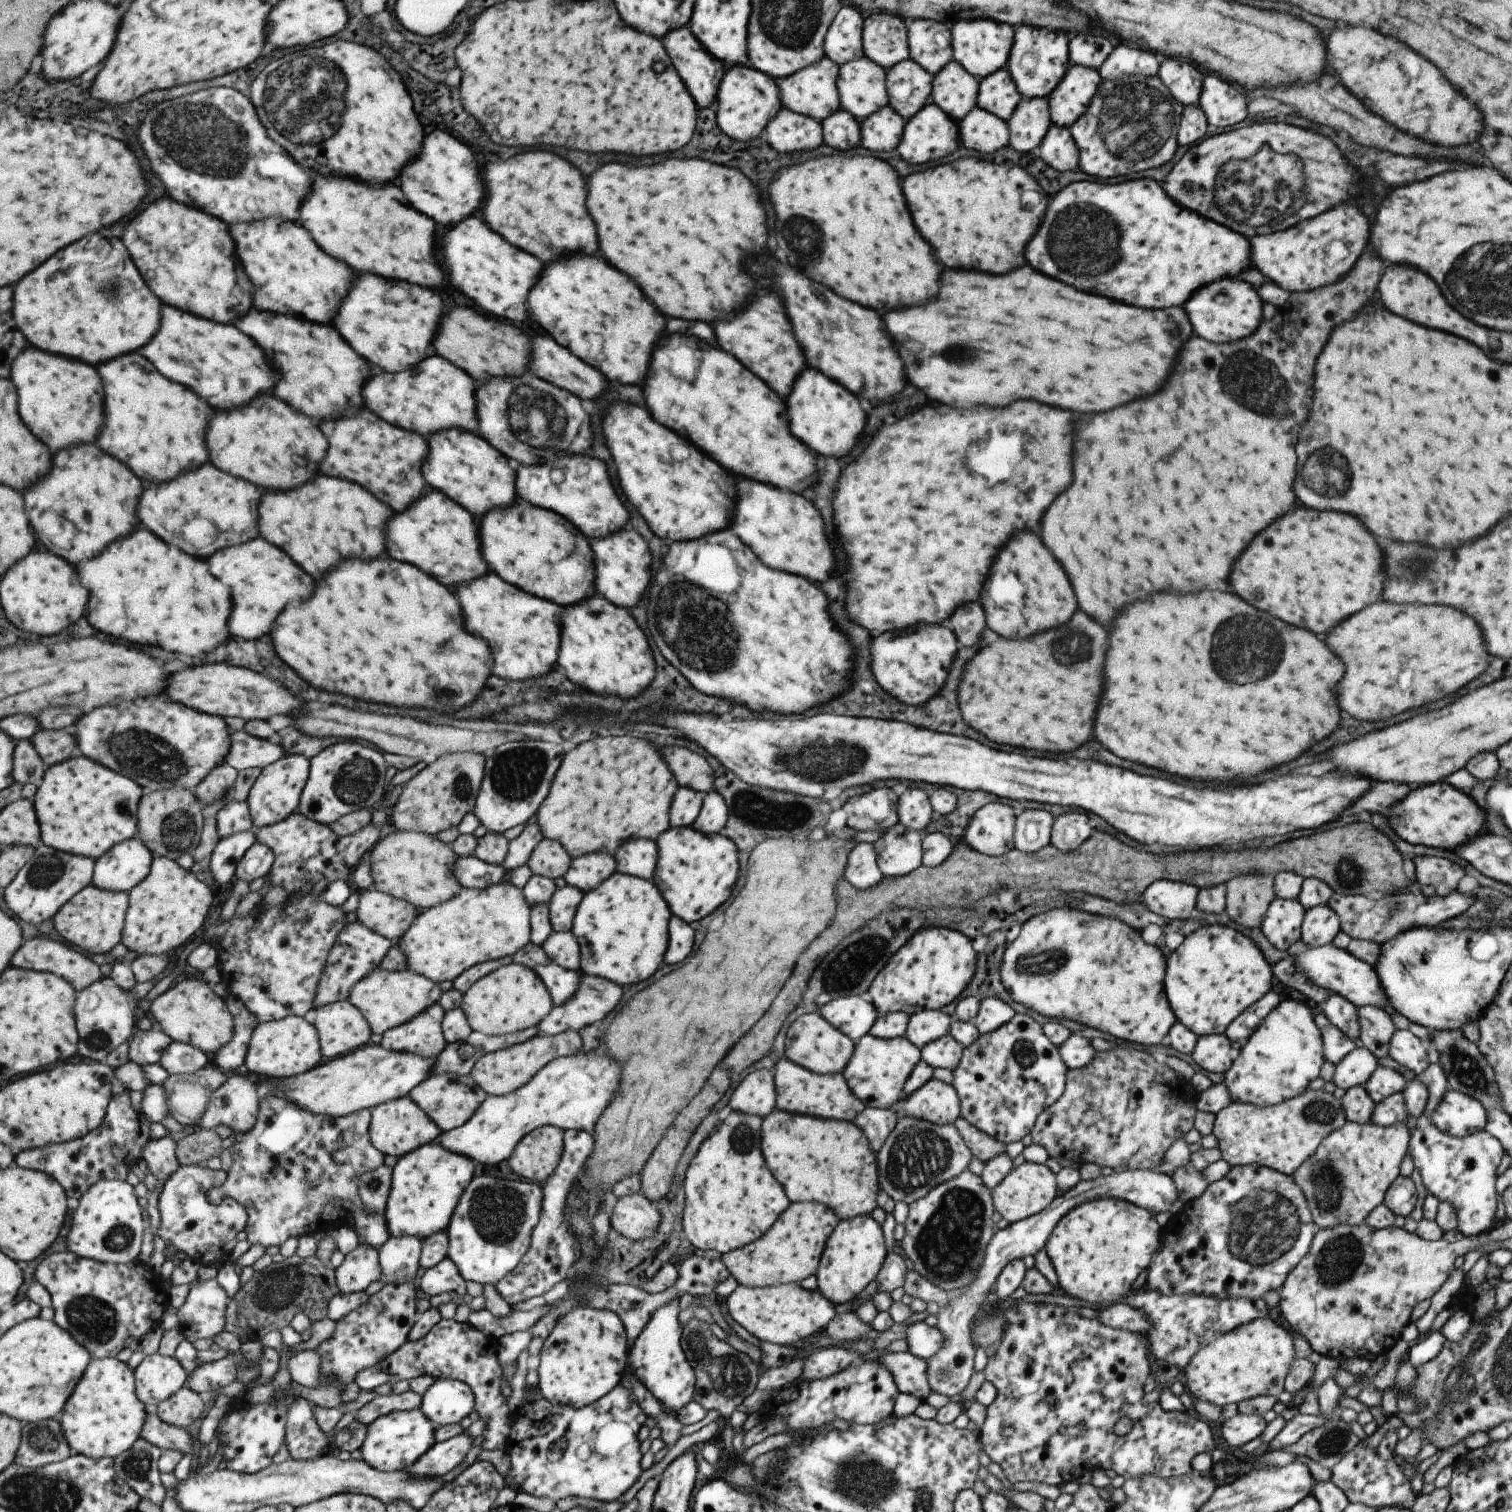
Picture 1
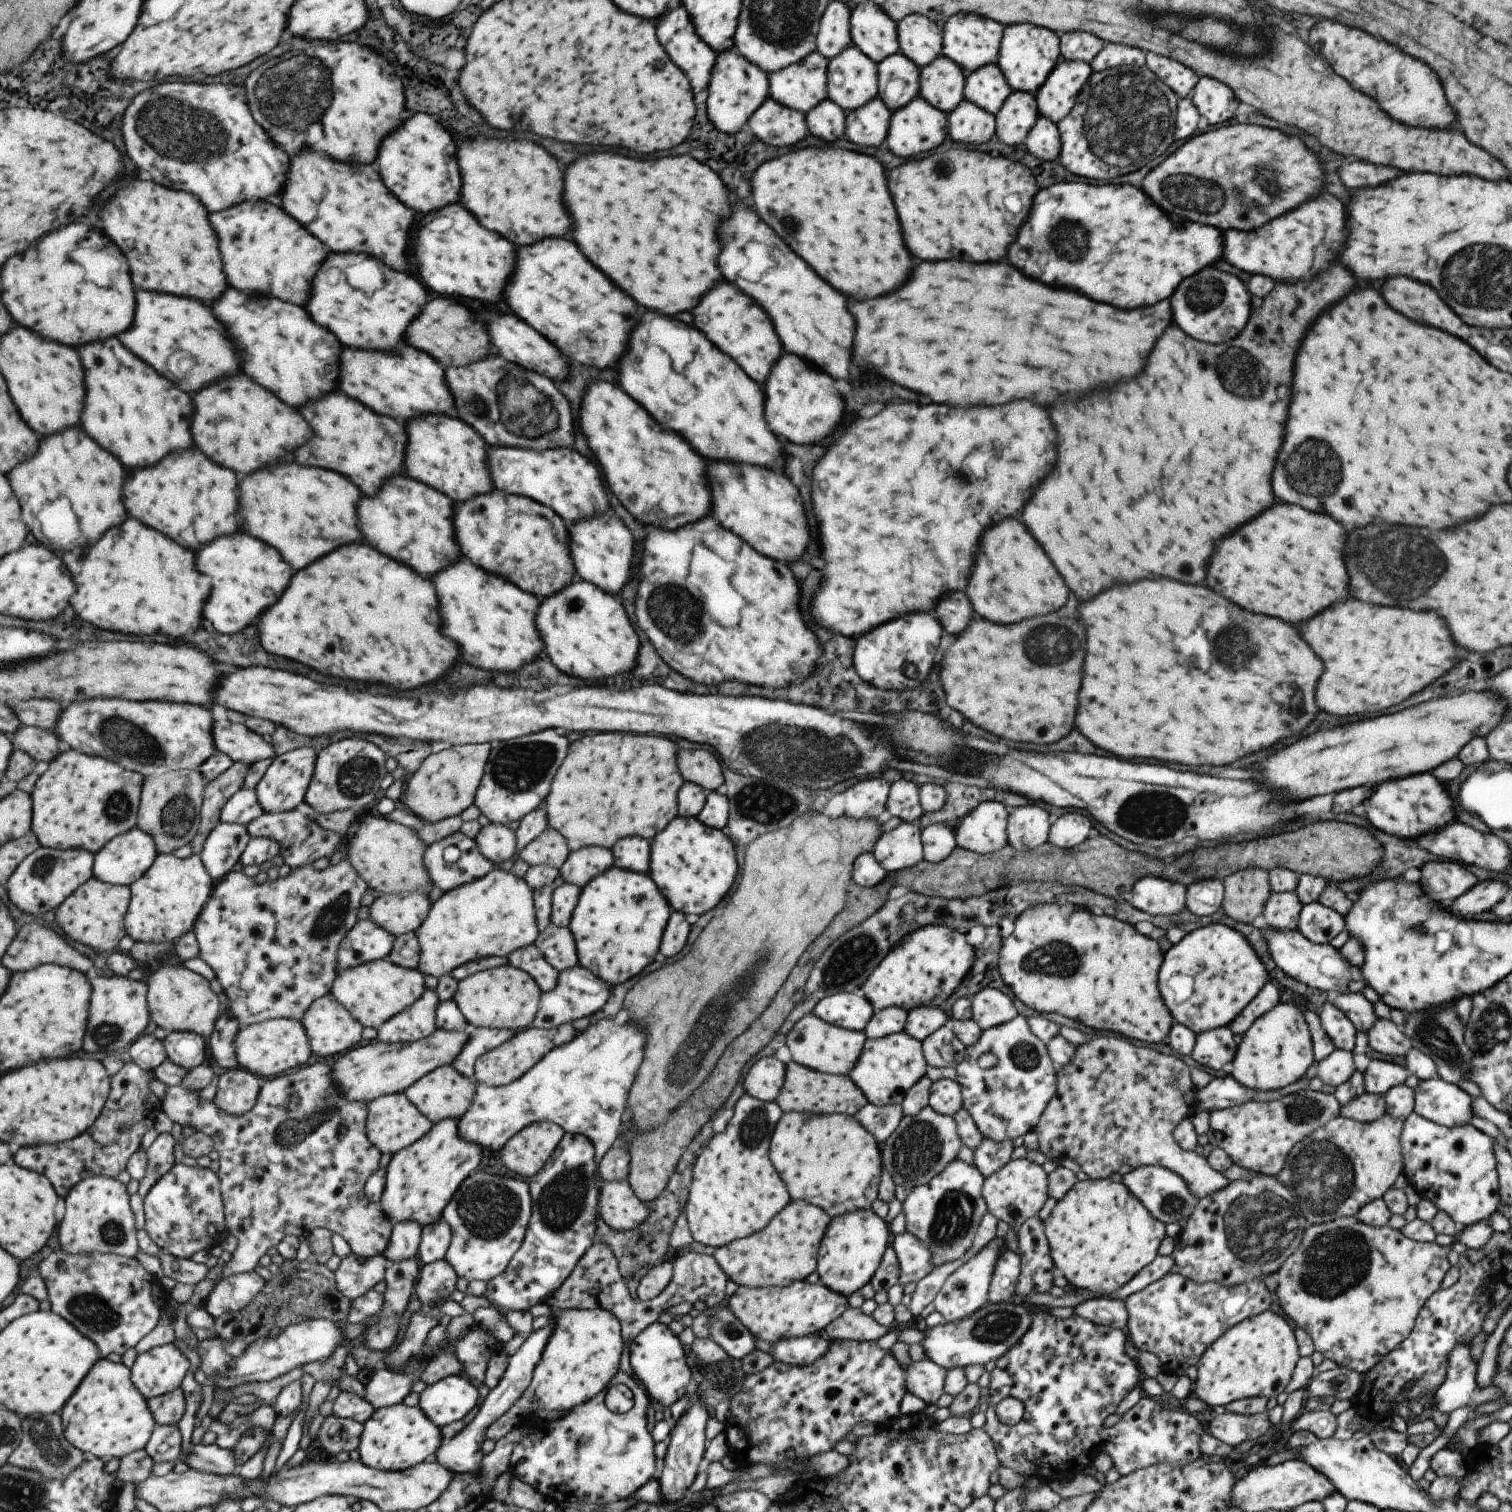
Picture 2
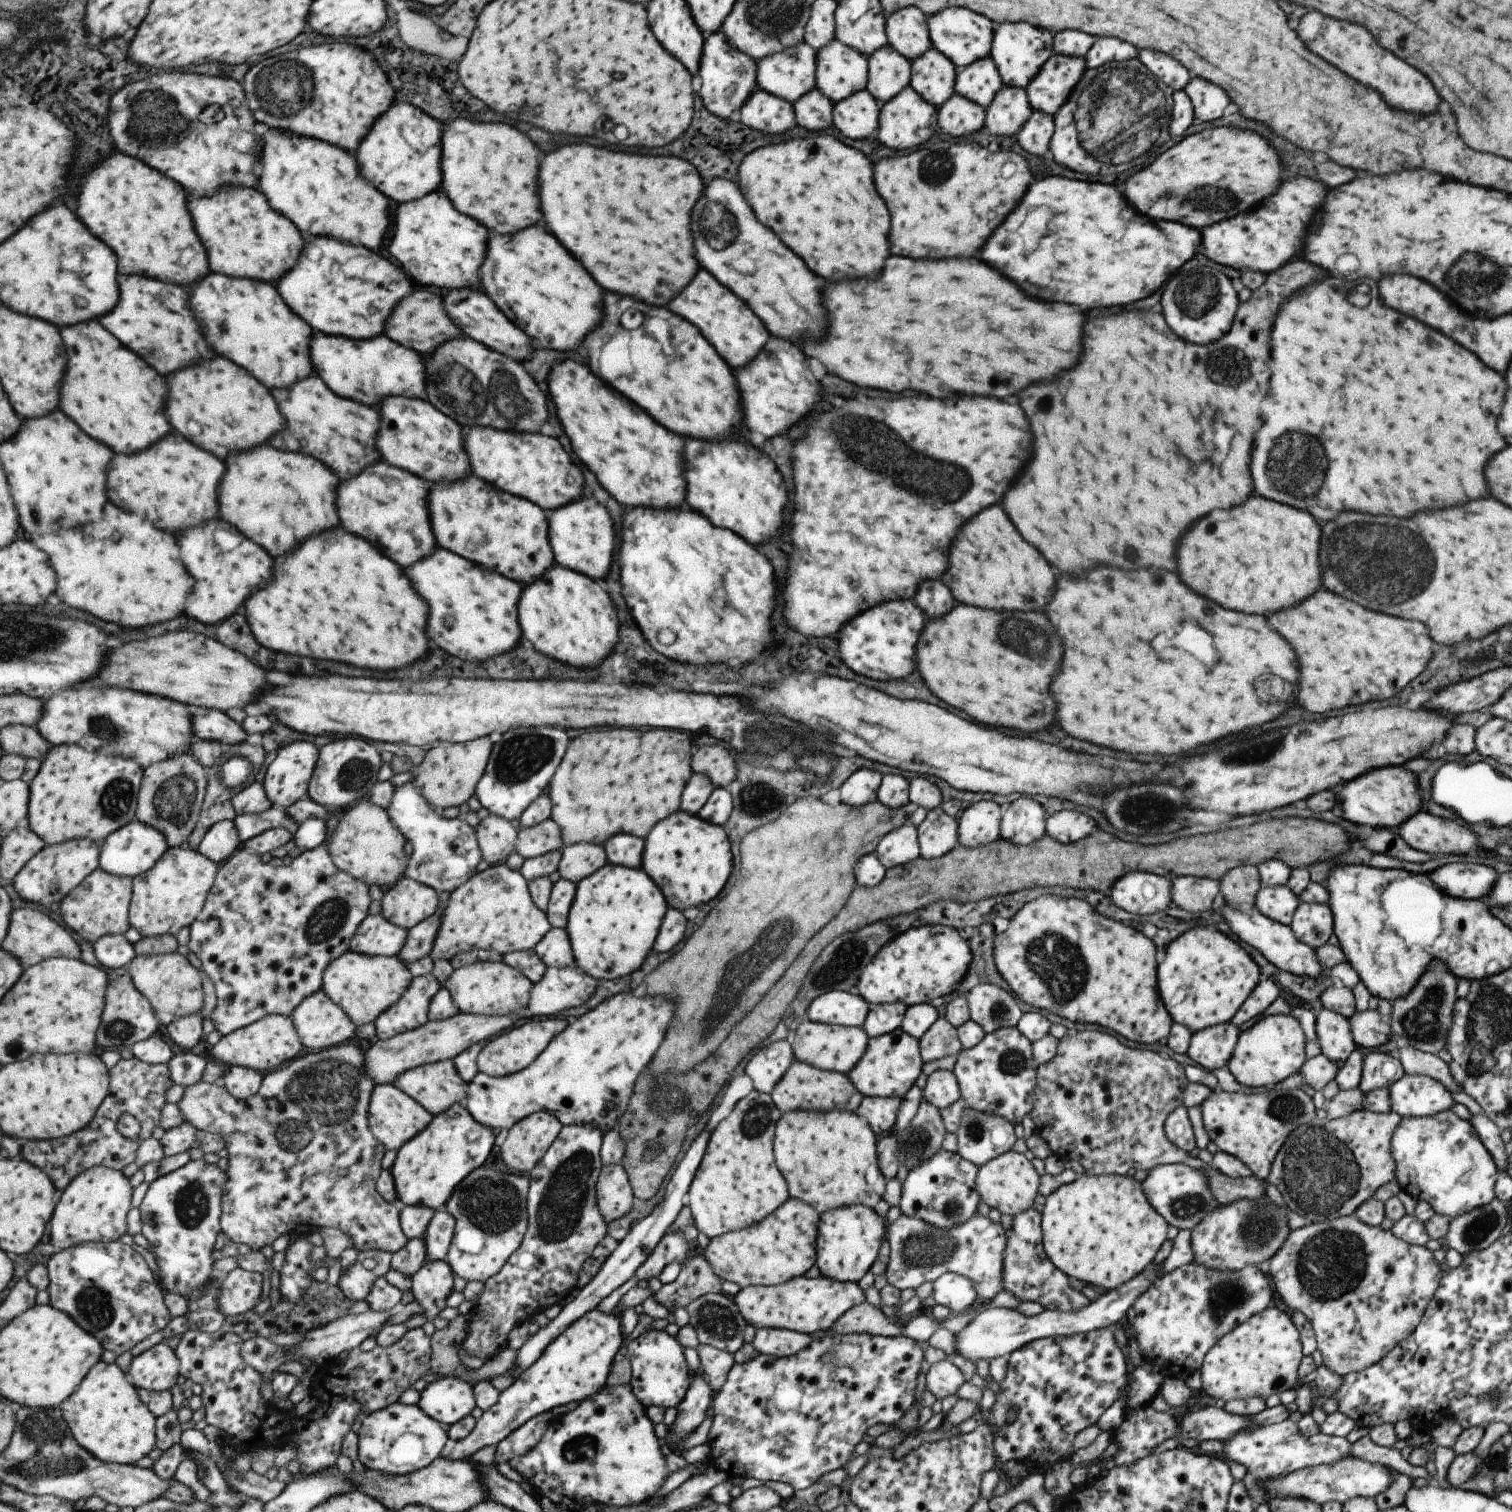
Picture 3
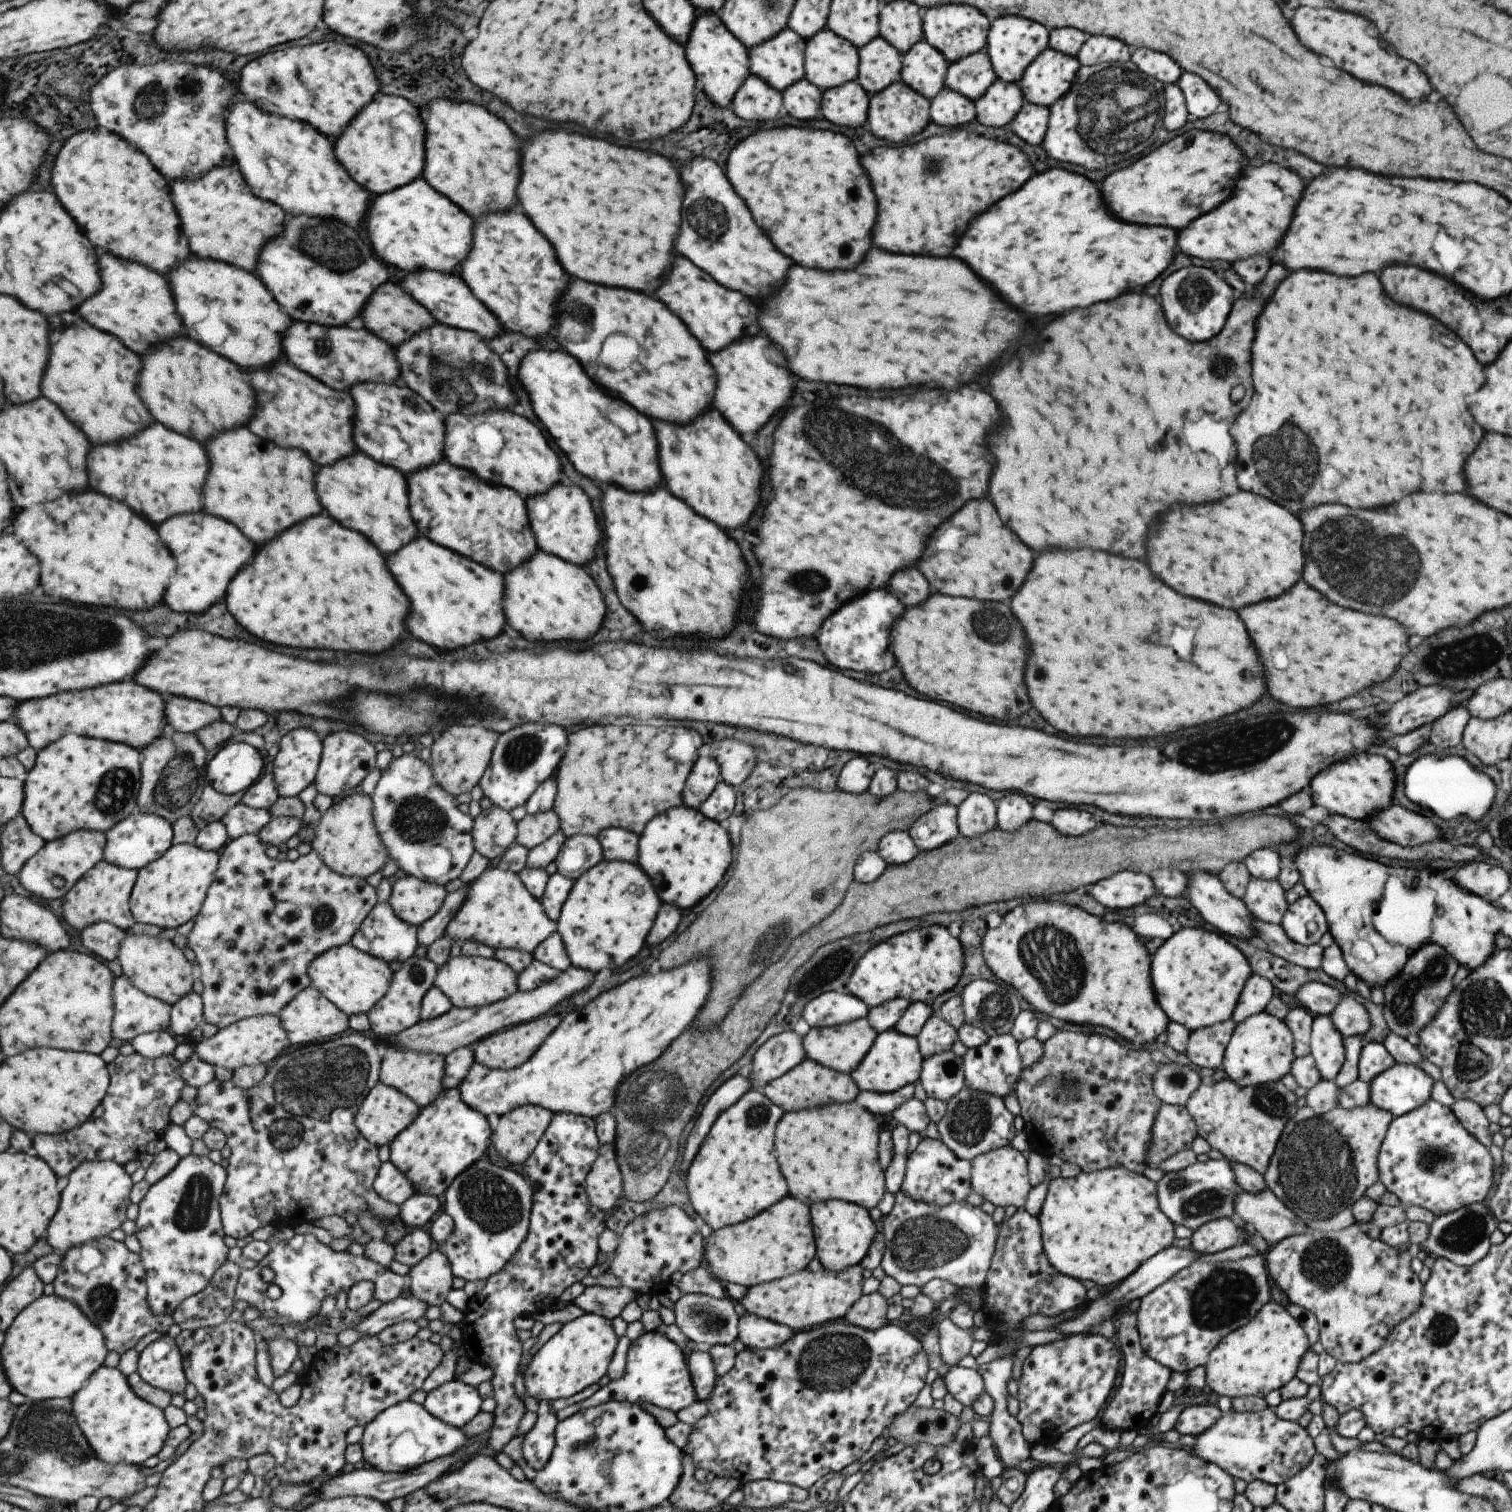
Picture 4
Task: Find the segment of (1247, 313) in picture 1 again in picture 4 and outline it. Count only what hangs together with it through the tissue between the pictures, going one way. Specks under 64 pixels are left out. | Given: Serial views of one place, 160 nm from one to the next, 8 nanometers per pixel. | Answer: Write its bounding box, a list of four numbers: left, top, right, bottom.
[1159,265,1235,342]

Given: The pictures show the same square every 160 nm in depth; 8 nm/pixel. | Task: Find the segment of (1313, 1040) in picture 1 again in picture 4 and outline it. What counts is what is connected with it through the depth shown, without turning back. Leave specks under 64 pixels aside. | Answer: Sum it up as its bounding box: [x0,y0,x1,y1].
[1219,1011,1294,1087]

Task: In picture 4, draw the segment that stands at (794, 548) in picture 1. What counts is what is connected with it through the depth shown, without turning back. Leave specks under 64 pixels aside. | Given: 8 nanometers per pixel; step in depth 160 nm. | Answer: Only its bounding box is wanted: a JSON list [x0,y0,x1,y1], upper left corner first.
[651,410,761,528]

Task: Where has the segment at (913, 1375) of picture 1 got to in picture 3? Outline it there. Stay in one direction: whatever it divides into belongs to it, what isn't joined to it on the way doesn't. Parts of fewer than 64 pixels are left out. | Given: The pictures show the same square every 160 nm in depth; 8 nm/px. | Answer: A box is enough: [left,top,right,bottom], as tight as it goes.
[925,1358,965,1400]

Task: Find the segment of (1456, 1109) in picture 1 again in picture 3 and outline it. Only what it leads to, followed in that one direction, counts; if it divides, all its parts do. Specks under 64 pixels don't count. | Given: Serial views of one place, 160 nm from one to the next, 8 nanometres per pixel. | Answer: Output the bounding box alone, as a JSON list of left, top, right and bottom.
[1388,1075,1453,1117]

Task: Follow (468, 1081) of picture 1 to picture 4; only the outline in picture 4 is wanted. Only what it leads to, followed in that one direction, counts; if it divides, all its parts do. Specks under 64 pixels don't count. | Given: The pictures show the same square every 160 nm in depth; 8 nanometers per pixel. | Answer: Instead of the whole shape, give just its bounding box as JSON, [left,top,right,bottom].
[380,1045,446,1107]

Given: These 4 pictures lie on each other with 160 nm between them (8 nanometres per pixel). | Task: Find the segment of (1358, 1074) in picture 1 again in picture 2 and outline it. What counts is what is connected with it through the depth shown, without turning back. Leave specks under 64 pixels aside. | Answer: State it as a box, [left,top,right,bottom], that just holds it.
[1317,1049,1355,1086]

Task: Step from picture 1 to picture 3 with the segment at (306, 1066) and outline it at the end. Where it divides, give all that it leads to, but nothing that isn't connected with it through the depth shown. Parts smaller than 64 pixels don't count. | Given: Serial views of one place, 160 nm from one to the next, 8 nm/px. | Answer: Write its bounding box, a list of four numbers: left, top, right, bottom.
[212,1015,305,1072]

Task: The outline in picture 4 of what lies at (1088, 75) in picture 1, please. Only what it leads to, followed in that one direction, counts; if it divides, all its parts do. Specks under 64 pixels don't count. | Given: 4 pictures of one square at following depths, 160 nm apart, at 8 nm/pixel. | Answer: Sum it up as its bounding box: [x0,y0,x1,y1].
[1017,47,1079,108]

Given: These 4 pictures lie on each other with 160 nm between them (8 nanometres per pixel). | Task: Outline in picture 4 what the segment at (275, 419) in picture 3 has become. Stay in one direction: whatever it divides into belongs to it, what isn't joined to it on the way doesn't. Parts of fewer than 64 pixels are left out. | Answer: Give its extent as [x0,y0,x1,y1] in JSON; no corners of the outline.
[141,338,257,442]

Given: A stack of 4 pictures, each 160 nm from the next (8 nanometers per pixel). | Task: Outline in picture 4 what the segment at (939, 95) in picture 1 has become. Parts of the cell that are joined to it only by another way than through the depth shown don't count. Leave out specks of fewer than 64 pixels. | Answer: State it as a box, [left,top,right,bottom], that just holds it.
[900,40,948,100]

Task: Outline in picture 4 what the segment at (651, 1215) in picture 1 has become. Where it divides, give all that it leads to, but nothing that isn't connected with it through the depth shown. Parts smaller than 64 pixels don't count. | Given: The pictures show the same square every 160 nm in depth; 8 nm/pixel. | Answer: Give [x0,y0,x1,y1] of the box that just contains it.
[583,1144,622,1213]

